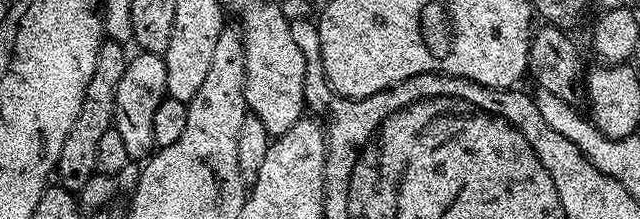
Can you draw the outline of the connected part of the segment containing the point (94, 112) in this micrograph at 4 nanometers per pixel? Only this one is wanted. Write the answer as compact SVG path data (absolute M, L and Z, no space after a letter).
M104 40L97 51L97 67L93 67L93 79L89 79L89 87L85 87L85 99L81 99L81 111L77 111L77 119L73 119L73 127L69 127L69 135L65 139L65 147L61 147L59 161L55 164L54 176L58 184L65 189L78 191L89 183L95 172L97 163L97 143L101 135L115 123L115 104L117 103L117 83L121 83L121 75L125 75L125 67L129 60L124 46L117 41Z

